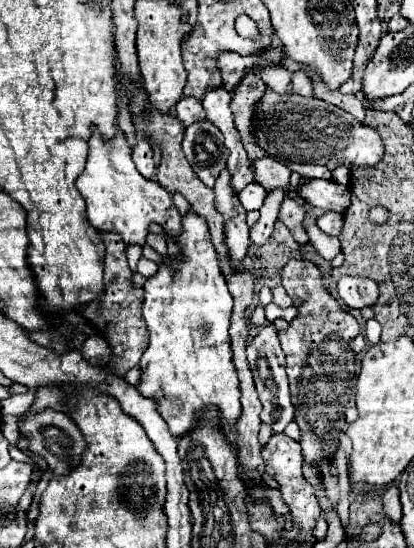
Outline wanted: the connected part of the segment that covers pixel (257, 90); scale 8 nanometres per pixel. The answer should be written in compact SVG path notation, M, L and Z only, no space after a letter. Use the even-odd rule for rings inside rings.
M255 65L249 67L243 81L231 93L231 109L233 109L233 115L235 115L235 125L237 125L237 131L241 133L241 139L245 143L249 159L261 159L261 157L267 155L261 147L257 147L255 137L253 137L253 127L251 127L253 109L259 103L261 95L265 95L269 91L263 85L263 81L255 75L255 71L257 71Z

